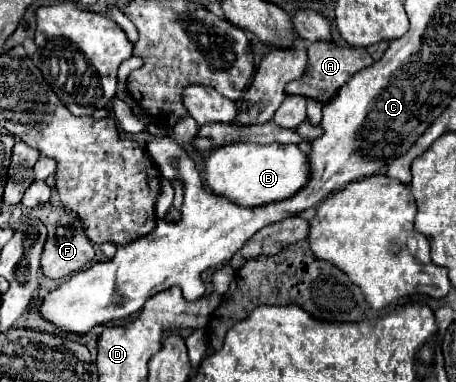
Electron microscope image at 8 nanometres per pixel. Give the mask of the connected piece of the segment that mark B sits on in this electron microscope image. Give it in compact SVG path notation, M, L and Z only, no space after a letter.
M231 142L213 150L205 160L205 178L209 188L239 206L265 206L269 202L287 200L305 188L309 176L309 156L295 144Z

